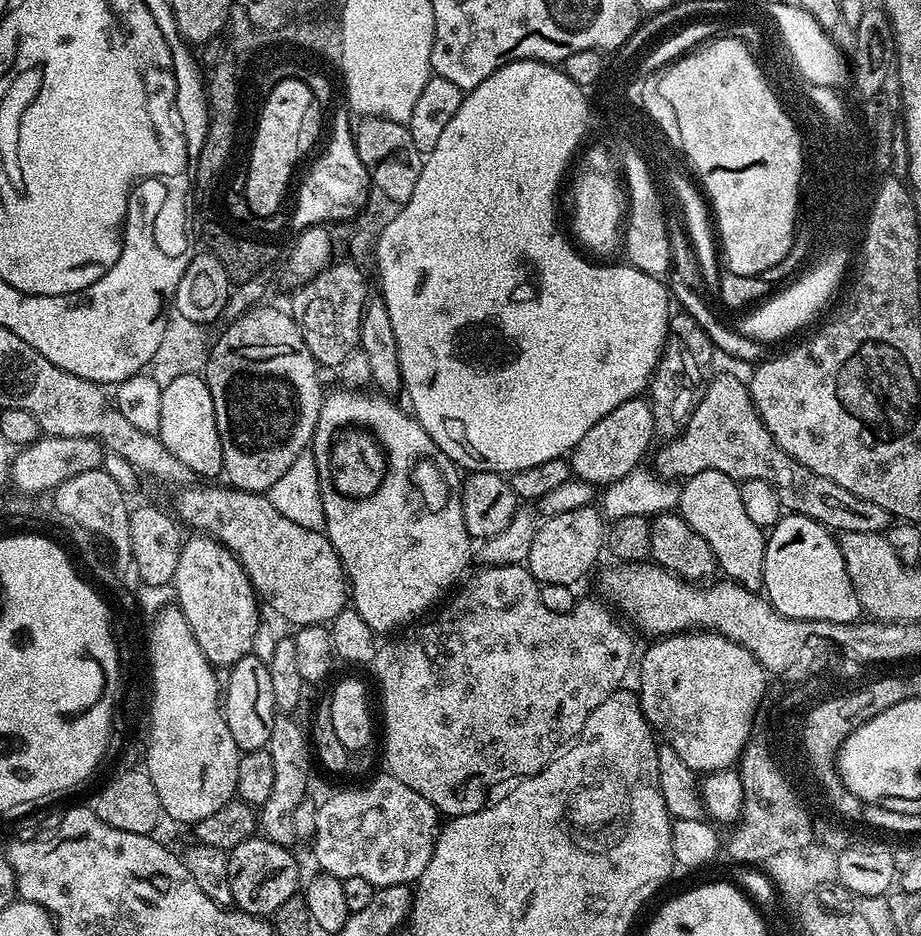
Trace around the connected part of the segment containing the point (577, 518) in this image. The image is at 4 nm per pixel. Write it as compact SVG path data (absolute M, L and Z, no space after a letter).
M589 506L582 510L570 510L566 514L547 517L537 527L533 536L533 545L530 546L529 556L526 561L526 567L532 573L535 580L541 584L567 584L575 585L575 580L580 580L596 564L596 559L606 548L606 520L602 515L601 509L596 506Z

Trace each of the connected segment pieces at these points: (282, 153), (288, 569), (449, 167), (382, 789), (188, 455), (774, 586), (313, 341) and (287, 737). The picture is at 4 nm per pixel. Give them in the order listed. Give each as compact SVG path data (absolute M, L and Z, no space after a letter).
M289 82L272 91L272 100L264 108L264 121L262 122L262 136L257 137L257 147L253 157L251 177L248 180L253 207L263 212L269 212L279 201L282 185L288 180L290 167L295 166L301 159L300 135L304 132L306 121L302 119L304 108L304 82Z
M184 486L177 491L180 492L176 496L176 508L180 511L181 516L179 516L179 519L183 521L185 525L188 523L189 526L192 527L192 530L195 530L197 533L211 536L212 539L217 540L219 544L225 544L225 546L238 557L240 565L246 570L246 574L252 583L253 592L256 593L257 597L259 597L265 605L268 603L282 619L289 620L292 626L303 626L305 624L327 625L342 609L349 607L350 593L348 591L348 577L344 568L340 565L340 559L334 550L334 546L328 541L327 535L325 535L323 531L315 532L314 530L306 530L306 526L298 526L298 522L290 522L290 518L285 518L283 514L278 514L278 510L274 510L274 506L268 501L267 495L259 492L244 492L241 488L231 486L223 486L224 488L200 487L201 486Z
M512 60L512 61L510 61L510 63L508 63L508 64L507 64L507 65L506 65L506 66L502 66L502 67L501 67L501 68L499 68L499 69L498 69L498 70L494 70L494 74L490 74L490 78L486 78L486 79L485 79L485 80L484 80L484 81L482 81L482 83L481 83L481 84L479 84L479 85L478 85L478 86L477 86L477 87L476 87L476 88L473 88L473 89L471 89L471 91L469 91L469 92L468 92L468 93L467 93L467 95L465 95L465 97L464 97L464 101L463 101L463 102L462 102L462 106L458 106L458 114L454 114L454 118L450 118L450 123L449 123L449 124L447 124L447 126L446 126L446 130L442 130L442 134L441 134L441 135L440 135L440 137L439 137L439 138L438 138L438 146L437 146L437 147L436 147L436 149L434 149L434 150L433 150L433 152L429 152L429 153L427 153L427 156L426 156L426 159L425 159L425 161L424 161L424 169L423 169L423 170L422 170L422 174L421 174L421 175L420 175L420 177L419 177L419 178L418 178L418 186L414 186L414 194L410 194L410 198L409 198L409 199L408 199L408 201L407 201L407 202L406 202L406 203L404 203L404 204L401 204L401 205L399 205L399 208L398 208L398 211L397 211L397 212L396 212L396 213L395 213L395 215L393 215L393 217L392 217L392 219L391 219L391 220L389 220L389 221L388 221L388 223L387 223L387 224L385 224L385 226L384 226L384 228L383 228L383 229L382 229L382 231L381 231L381 232L380 232L380 233L378 233L378 235L377 235L377 238L376 238L376 251L375 251L375 253L374 253L374 261L375 261L375 260L376 260L376 268L377 268L377 270L378 270L378 271L380 271L380 288L381 288L381 290L382 290L382 291L384 291L384 293L382 293L382 299L383 299L383 301L384 301L384 305L385 305L385 306L386 306L386 310L387 310L387 311L388 311L388 313L389 313L389 314L390 314L390 326L394 326L394 338L395 338L395 339L396 339L396 345L397 345L397 346L398 346L398 362L399 362L399 363L400 363L400 369L401 369L401 370L402 370L402 378L403 378L403 379L404 379L404 386L403 386L403 391L404 391L404 392L405 392L405 393L407 393L407 392L408 392L408 400L409 400L409 402L410 402L410 403L412 403L412 408L413 408L413 409L412 409L412 408L411 408L411 411L412 411L412 412L413 412L413 413L414 413L414 415L415 415L415 418L416 418L416 420L417 420L417 421L418 421L418 422L419 422L419 424L421 424L421 425L422 425L422 427L423 427L423 428L424 428L424 429L425 429L425 430L426 430L426 434L430 434L430 438L431 438L431 439L432 439L432 440L433 440L433 442L435 442L435 443L436 443L436 445L438 445L438 446L439 446L439 447L440 447L440 451L441 451L441 452L443 452L443 453L444 453L444 455L445 455L445 456L449 456L449 457L450 457L450 458L451 458L451 459L452 459L452 461L454 461L454 463L456 463L456 466L457 466L457 468L459 468L459 469L461 469L461 470L467 470L467 471L468 471L468 472L469 472L469 473L474 473L474 472L498 472L498 473L501 473L501 474L511 474L511 473L514 473L514 472L521 472L521 471L522 471L522 470L526 470L526 469L527 469L527 468L529 468L529 467L530 467L530 466L538 466L538 465L539 465L539 464L541 464L541 463L542 463L542 462L550 462L550 461L551 461L551 460L558 460L558 459L561 459L561 458L564 458L564 457L567 457L567 456L568 456L568 455L569 455L569 453L571 453L571 451L572 451L572 449L573 449L573 448L575 448L575 446L576 446L576 444L577 444L577 442L579 442L579 440L581 440L581 438L582 438L582 437L584 437L584 435L585 435L585 434L586 434L586 430L590 430L590 426L594 426L594 422L598 422L598 421L599 421L599 420L601 420L601 419L602 419L602 417L604 417L604 416L605 416L605 415L606 415L606 414L610 414L610 410L614 410L614 409L615 409L615 408L617 408L617 407L618 407L618 406L622 406L622 402L626 402L626 401L627 401L627 400L634 400L634 399L637 399L637 397L639 397L639 396L640 396L640 395L641 395L641 393L643 393L643 392L640 392L640 391L642 391L642 390L643 390L643 388L644 388L644 387L646 387L646 386L647 386L647 384L648 384L648 379L650 379L650 378L651 378L651 376L652 376L652 371L654 371L654 370L655 370L655 368L656 368L656 363L658 363L658 362L659 362L659 360L660 360L660 365L658 365L658 366L657 366L657 368L656 368L656 373L654 373L654 374L653 374L653 376L652 376L652 396L651 396L651 395L650 395L650 403L651 403L651 405L652 405L652 417L653 417L653 418L654 418L654 426L655 426L655 427L656 427L656 432L657 432L657 433L659 433L659 435L661 435L661 434L662 434L662 435L664 435L664 438L675 438L675 437L677 437L677 436L679 436L679 435L680 435L680 433L681 433L681 432L683 432L683 431L684 431L684 427L686 427L686 426L687 426L687 424L688 424L688 423L689 423L689 422L690 422L690 418L691 418L691 417L692 417L692 415L693 415L693 414L694 414L694 410L695 410L695 409L696 409L696 407L697 407L697 406L698 406L698 402L699 402L699 401L700 401L700 399L702 399L702 397L703 397L703 396L704 396L704 391L706 391L706 389L708 389L708 380L707 380L707 379L706 379L706 375L705 375L705 376L704 376L704 372L703 372L703 370L702 370L702 369L700 369L700 360L699 360L699 358L698 358L698 357L696 357L696 352L695 352L695 350L694 350L694 349L692 349L692 348L691 348L691 346L690 346L690 345L688 345L688 344L687 344L687 342L686 342L686 341L684 341L684 340L683 340L683 338L682 338L682 337L680 337L680 336L672 336L672 337L670 337L670 338L669 338L669 340L668 340L668 345L666 345L666 346L665 346L665 348L664 348L664 339L666 339L666 338L667 338L667 336L668 336L668 300L669 300L669 302L670 302L670 292L669 292L669 289L668 289L668 288L667 288L667 287L665 287L665 285L664 285L664 288L663 288L663 286L662 286L662 285L660 285L660 283L661 283L661 281L660 281L660 280L659 280L659 279L657 279L657 277L654 277L654 276L649 276L649 275L648 275L648 274L646 274L646 273L644 273L644 272L643 272L643 271L642 271L642 270L640 270L640 269L636 269L636 268L635 268L635 270L634 270L634 271L633 271L633 272L623 272L623 270L622 270L622 269L620 269L620 268L608 268L608 272L600 272L600 268L588 268L588 264L584 264L584 263L583 263L583 262L582 262L582 255L581 255L581 256L572 256L572 252L568 252L568 248L564 248L564 240L560 240L560 236L555 236L555 235L554 235L554 229L553 229L553 228L552 228L552 192L553 192L553 190L554 190L554 186L555 186L555 185L556 185L556 184L557 184L557 183L558 183L558 181L559 181L559 180L560 180L560 179L563 179L563 178L564 178L564 177L565 177L565 174L566 174L566 171L567 171L567 165L568 165L568 164L569 164L569 163L570 163L570 161L571 161L571 160L570 160L570 146L571 146L571 144L576 144L576 134L578 134L578 133L579 133L579 130L580 130L580 128L581 128L581 122L582 122L582 121L583 121L583 116L584 116L584 96L585 96L585 95L586 95L586 92L585 92L585 89L582 89L582 88L580 88L580 87L579 87L579 86L577 86L577 85L576 85L576 84L575 84L575 83L574 83L574 82L573 82L573 80L571 80L571 78L569 78L569 77L568 77L568 76L567 76L567 75L566 75L566 74L565 74L565 72L564 72L564 69L563 69L563 67L560 67L560 66L557 66L557 65L556 65L556 64L555 64L555 63L552 63L552 62L545 62L545 61L543 61L543 60Z
M381 774L361 788L336 792L319 805L312 837L316 866L340 879L363 878L377 888L415 883L433 856L441 824L441 813L418 790Z
M189 370L169 379L162 387L162 418L158 418L161 442L174 454L174 458L190 466L197 477L220 476L224 470L222 442L218 434L218 422L214 410L214 398L210 398L208 384L203 375Z
M795 514L781 515L766 536L764 559L764 587L766 598L784 616L794 620L821 620L839 624L855 624L861 619L862 609L858 594L850 582L846 562L842 558L840 541L829 529L816 520Z
M329 263L323 272L298 289L291 297L290 315L300 328L303 347L315 358L317 365L335 369L351 352L360 347L360 323L364 305L370 299L368 284L357 265Z
M278 714L272 723L268 739L268 753L274 761L274 786L270 789L270 798L258 808L258 828L263 839L272 840L275 844L292 846L297 843L294 830L294 810L298 810L298 802L308 795L308 771L314 766L310 755L310 740L288 714Z

